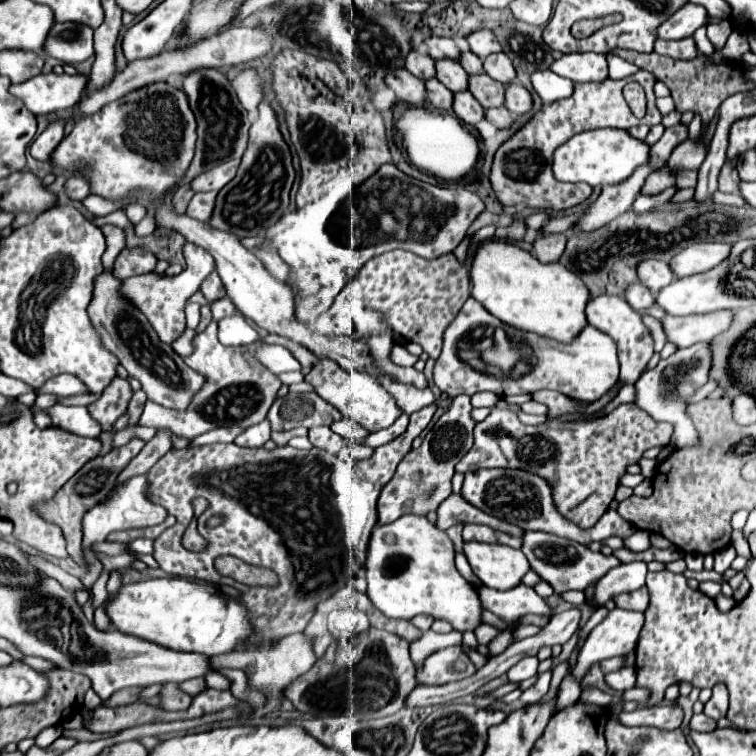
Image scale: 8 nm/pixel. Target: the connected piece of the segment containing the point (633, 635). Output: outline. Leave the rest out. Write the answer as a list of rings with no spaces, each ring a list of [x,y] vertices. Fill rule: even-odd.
[[[619,607],[613,609],[585,639],[579,657],[571,667],[571,675],[581,681],[589,673],[591,665],[635,651],[641,627],[643,613],[623,611]]]

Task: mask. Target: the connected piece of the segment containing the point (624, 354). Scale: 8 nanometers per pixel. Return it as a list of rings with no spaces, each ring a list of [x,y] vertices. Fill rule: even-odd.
[[[601,295],[601,297],[591,299],[589,305],[587,305],[587,309],[585,309],[585,313],[587,313],[589,325],[593,325],[599,331],[607,333],[617,343],[619,363],[621,363],[619,383],[621,385],[633,385],[641,377],[641,373],[645,371],[649,359],[655,353],[653,351],[653,339],[645,331],[641,315],[637,311],[633,311],[633,307],[629,307],[623,297],[609,297],[609,295]]]

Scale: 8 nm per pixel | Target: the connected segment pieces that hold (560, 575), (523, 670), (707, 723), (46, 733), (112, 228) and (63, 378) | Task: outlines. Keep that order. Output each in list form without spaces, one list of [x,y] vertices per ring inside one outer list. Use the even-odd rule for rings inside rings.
[[[525,531],[521,551],[525,553],[531,569],[537,571],[539,577],[545,579],[555,589],[557,595],[563,591],[569,591],[569,589],[585,591],[589,585],[599,581],[601,575],[605,575],[609,569],[619,565],[619,561],[613,555],[595,553],[595,551],[589,551],[581,543],[573,543],[573,541],[557,537],[553,533],[539,533],[539,531]]]
[[[523,657],[519,663],[515,663],[507,671],[507,677],[513,683],[519,683],[523,679],[531,679],[531,677],[537,675],[537,665],[539,665],[539,659],[537,657]]]
[[[701,713],[701,715],[693,715],[693,717],[691,717],[689,727],[695,729],[695,731],[713,731],[717,725],[715,725],[713,719],[709,719],[707,715]]]
[[[61,725],[47,727],[47,729],[43,729],[43,731],[37,735],[35,745],[37,745],[37,747],[49,747],[57,737],[61,737],[61,733],[63,733],[63,727],[61,727]]]
[[[103,225],[101,231],[103,231],[105,239],[107,239],[107,251],[103,255],[103,267],[109,269],[115,263],[117,255],[127,247],[125,231],[121,227],[117,227],[117,225]]]
[[[63,373],[63,375],[57,375],[57,377],[49,379],[39,389],[39,393],[55,393],[59,397],[71,397],[71,395],[87,395],[87,389],[77,377]]]

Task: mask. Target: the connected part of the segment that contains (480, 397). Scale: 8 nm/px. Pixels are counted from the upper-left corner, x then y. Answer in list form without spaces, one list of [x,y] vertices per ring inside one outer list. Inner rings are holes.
[[[479,391],[477,395],[471,397],[473,408],[494,407],[500,397],[489,391]]]

